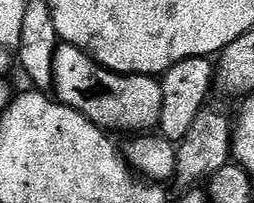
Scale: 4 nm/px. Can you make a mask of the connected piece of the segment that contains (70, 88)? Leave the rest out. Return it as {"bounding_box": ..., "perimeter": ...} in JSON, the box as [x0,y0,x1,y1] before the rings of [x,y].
{"bounding_box":[53,44,163,136],"perimeter":[[[61,44],[53,62],[53,94],[64,106],[72,106],[81,116],[97,124],[104,132],[120,130],[126,136],[151,132],[161,120],[163,84],[150,74],[115,74],[100,66],[94,58],[76,46]]]}

